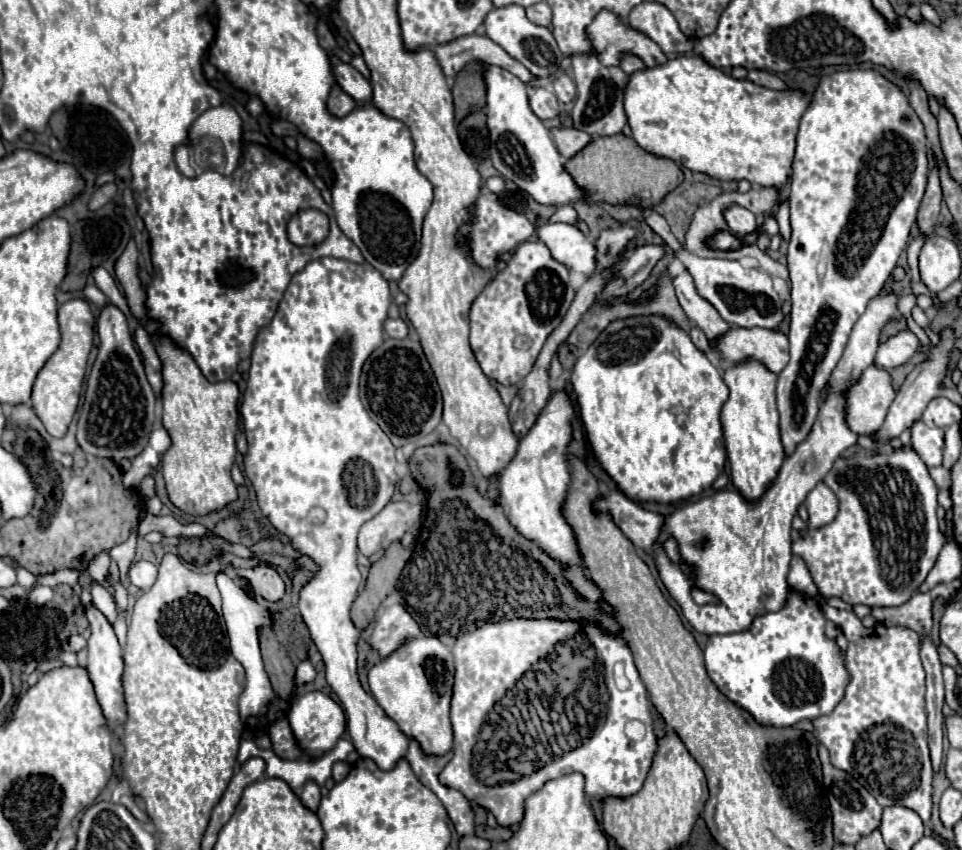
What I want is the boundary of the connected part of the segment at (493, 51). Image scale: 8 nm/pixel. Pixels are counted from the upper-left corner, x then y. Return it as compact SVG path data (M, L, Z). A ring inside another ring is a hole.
M479 34L461 36L461 38L455 38L453 42L435 46L433 52L437 54L437 60L439 60L445 76L455 76L469 60L479 58L487 64L497 64L497 66L509 70L525 84L529 84L531 80L537 80L537 78L533 78L533 74L529 74L529 70L521 62L511 58L501 46L491 42L487 36L479 36Z

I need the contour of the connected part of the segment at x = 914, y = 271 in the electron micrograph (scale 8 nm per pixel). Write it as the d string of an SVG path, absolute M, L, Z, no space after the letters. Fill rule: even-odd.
M918 236L911 242L907 250L907 264L909 266L909 275L910 279L915 282L921 281L918 268L918 258L923 244L924 240L920 240L920 236Z

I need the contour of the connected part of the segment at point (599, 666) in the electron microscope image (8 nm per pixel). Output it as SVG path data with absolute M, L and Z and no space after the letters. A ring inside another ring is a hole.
M513 618L485 624L459 636L451 652L455 658L451 698L455 742L453 758L439 774L441 784L459 790L471 804L485 808L501 826L509 828L523 818L523 802L529 794L539 790L547 780L569 772L581 772L585 776L587 798L625 798L641 790L657 750L657 736L653 734L645 686L633 664L631 650L619 634L609 634L599 624L583 624L577 620L563 622L557 618ZM585 630L591 630L593 642L585 638ZM615 662L625 662L627 670L631 670L631 684L625 690L619 690L613 682ZM541 670L565 670L567 674L553 674L551 682L541 682Z

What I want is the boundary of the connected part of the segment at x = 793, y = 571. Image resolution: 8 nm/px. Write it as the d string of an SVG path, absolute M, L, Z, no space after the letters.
M797 556L791 558L789 574L787 574L787 582L789 582L791 588L795 588L795 590L799 590L799 592L811 597L818 594L818 589L812 580L809 568L807 568L805 562L801 562L801 558L797 558Z

